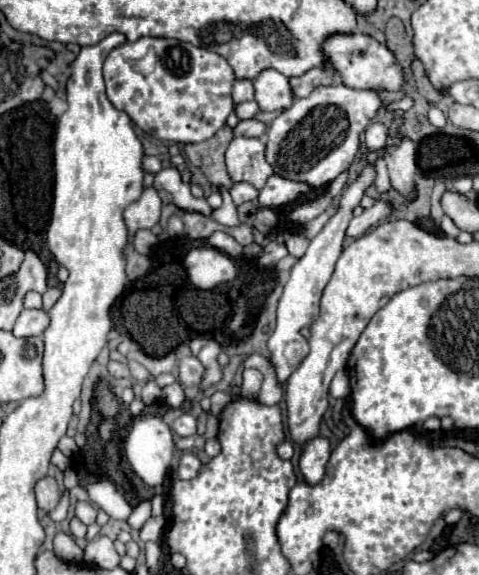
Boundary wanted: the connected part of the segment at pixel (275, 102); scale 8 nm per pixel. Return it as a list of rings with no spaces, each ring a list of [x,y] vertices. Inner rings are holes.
[[[277,70],[261,72],[259,78],[253,80],[253,84],[255,84],[255,102],[265,112],[275,112],[275,110],[281,112],[291,108],[295,102],[289,78]]]

